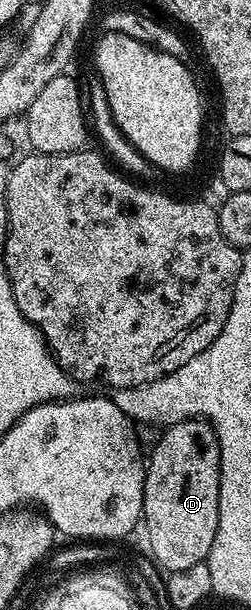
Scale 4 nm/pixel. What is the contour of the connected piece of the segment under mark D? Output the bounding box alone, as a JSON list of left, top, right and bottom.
[141,419,221,573]

